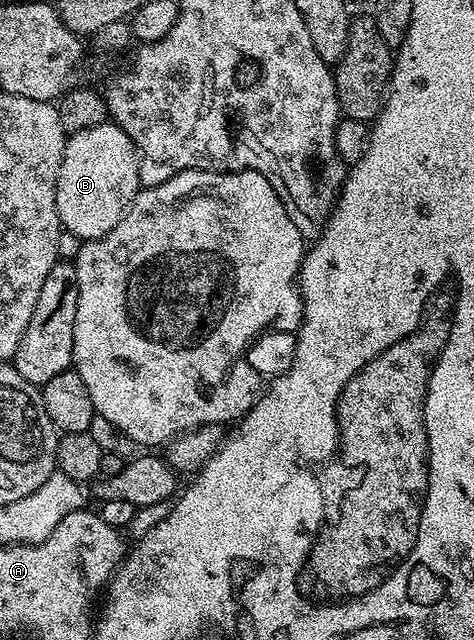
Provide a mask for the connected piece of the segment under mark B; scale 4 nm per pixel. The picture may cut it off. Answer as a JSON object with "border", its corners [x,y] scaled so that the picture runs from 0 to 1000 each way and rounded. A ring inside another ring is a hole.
{"border":[[[236,188],[203,194],[203,200],[177,200],[146,211],[127,250],[127,269],[118,275],[118,331],[131,345],[133,361],[141,367],[158,366],[165,375],[217,372],[251,344],[266,336],[266,327],[281,316],[295,295],[295,269],[291,267],[291,233],[283,222]]]}

